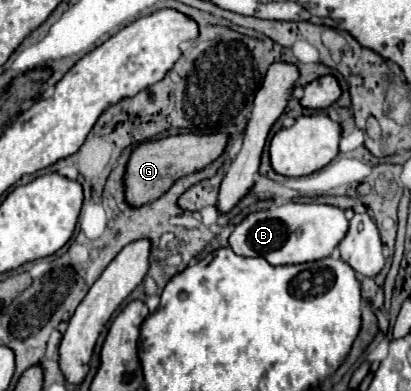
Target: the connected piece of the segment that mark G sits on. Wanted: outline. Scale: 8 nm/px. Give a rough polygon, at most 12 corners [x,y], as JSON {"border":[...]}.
{"border":[[178,134],[138,144],[124,198],[132,208],[210,166],[228,134]]}

